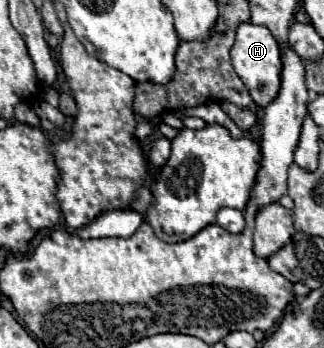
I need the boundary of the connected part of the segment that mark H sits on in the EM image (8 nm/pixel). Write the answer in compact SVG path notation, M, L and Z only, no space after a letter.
M240 24L236 30L236 42L232 46L232 62L234 62L234 70L240 76L240 80L244 82L244 86L248 88L250 96L254 98L254 102L260 108L266 108L280 90L280 74L282 74L282 50L278 46L278 40L270 34L270 30L266 26L258 26L258 24Z

